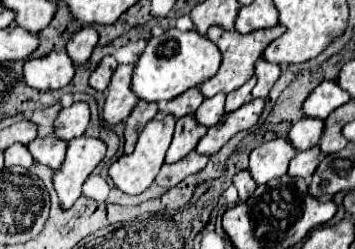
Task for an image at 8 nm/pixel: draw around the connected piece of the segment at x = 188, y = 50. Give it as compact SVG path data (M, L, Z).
M168 29L158 37L150 37L144 53L140 55L134 75L132 75L132 89L144 101L168 101L178 97L180 93L188 91L190 87L202 85L206 79L214 77L220 69L222 53L206 35L198 31L178 31Z

